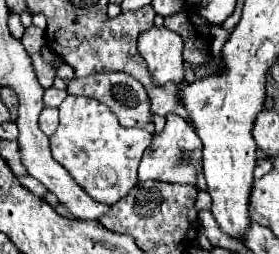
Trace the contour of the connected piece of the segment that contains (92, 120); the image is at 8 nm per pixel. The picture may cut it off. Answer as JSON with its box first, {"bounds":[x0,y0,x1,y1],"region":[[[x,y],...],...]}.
{"bounds":[49,96,153,204],"region":[[[67,96],[61,104],[61,124],[49,138],[53,158],[97,202],[115,204],[137,186],[137,168],[153,134],[141,128],[123,128],[115,114],[87,96]]]}

